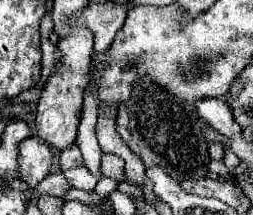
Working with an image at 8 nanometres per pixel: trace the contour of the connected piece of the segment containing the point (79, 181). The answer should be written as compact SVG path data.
M86 167L68 169L68 171L64 171L64 177L72 189L82 189L86 193L92 193L98 183L98 179L94 175L90 175L90 171L86 171Z

